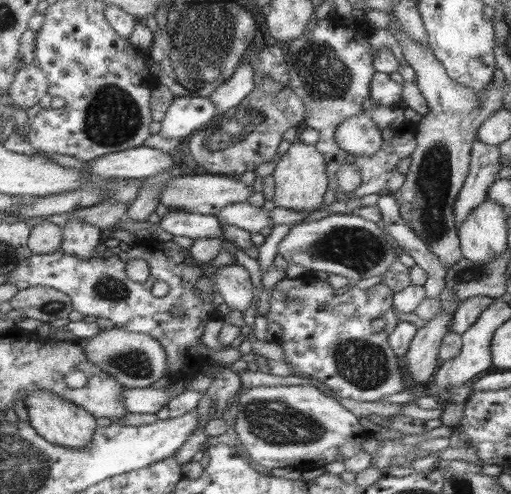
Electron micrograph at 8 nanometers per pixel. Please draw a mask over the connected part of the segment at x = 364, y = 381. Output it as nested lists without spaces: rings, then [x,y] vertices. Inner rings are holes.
[[[285,276],[277,281],[269,296],[269,308],[261,316],[267,321],[276,322],[283,329],[283,335],[272,341],[281,346],[285,362],[293,372],[297,371],[299,376],[319,379],[336,396],[352,398],[359,402],[376,401],[381,396],[412,389],[410,380],[406,378],[404,369],[401,367],[400,358],[388,345],[389,330],[397,324],[399,318],[391,307],[392,292],[387,286],[377,283],[367,289],[359,289],[351,285],[347,291],[336,294],[326,280],[307,278],[304,282],[301,276],[294,278]],[[321,303],[325,304],[325,307],[319,310],[317,308]],[[375,318],[384,321],[384,327],[380,332],[371,330],[371,320]]]

